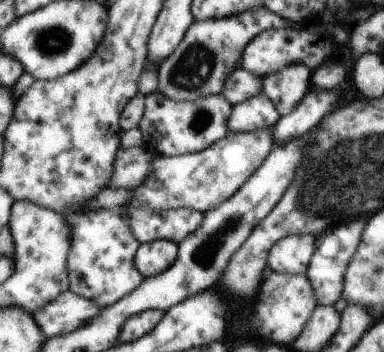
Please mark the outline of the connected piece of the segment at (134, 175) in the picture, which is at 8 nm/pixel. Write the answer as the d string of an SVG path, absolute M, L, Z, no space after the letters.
M145 144L133 145L131 148L120 145L114 157L108 187L135 189L147 177L150 161L155 154L157 152Z

